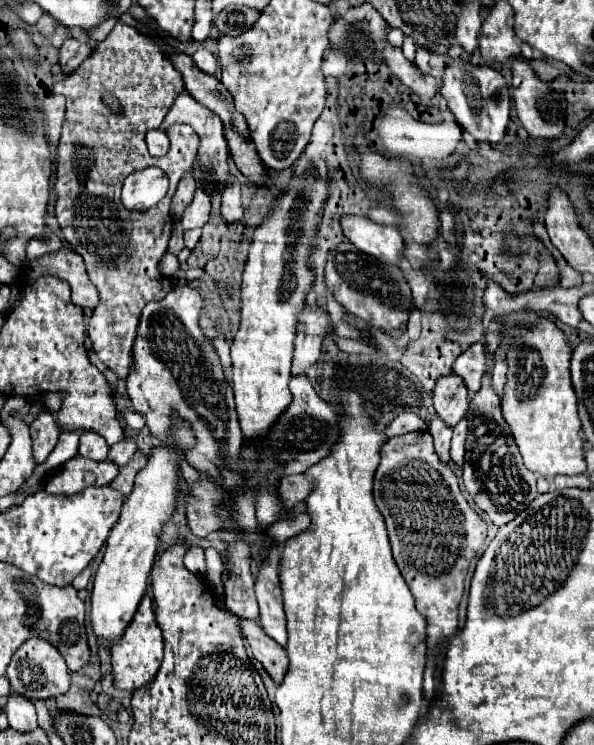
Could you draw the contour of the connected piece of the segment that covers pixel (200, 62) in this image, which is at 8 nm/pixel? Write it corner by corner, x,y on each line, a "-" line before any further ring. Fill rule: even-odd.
198,48
196,54
192,56
192,60
194,60
194,64
196,64
202,72
206,72
206,74
214,74
216,68
218,68
218,62
216,62
214,54
212,54
210,50
206,50
206,48

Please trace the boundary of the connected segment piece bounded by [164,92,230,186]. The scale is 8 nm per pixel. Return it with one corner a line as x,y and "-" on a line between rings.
188,92
184,94
178,94
174,104
172,104
172,110
166,114
164,122
184,122
188,126
194,128
194,132
200,136
200,148
198,148
198,158
194,162
194,178
208,186
212,182
220,182
220,184
226,184
228,180
228,164
226,164
226,158
228,158
228,144
226,144
226,138
224,138
224,124
222,120
210,112
208,108
204,108
200,102
196,102

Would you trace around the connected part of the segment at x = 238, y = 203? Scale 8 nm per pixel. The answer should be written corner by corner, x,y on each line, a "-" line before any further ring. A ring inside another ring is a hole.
230,174
230,182
222,194
222,216
226,222
238,222
242,220
244,208
242,208
242,192
240,182

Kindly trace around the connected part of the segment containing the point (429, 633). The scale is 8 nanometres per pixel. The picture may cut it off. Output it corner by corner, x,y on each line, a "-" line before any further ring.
428,432
394,436
384,444
382,460
374,476
374,500
384,514
392,554
416,598
416,610
426,618
426,646
430,652
440,640
452,638
458,632
458,606
464,594
464,578
470,562
478,556
478,550
486,542
488,522
474,508
470,508
452,466
438,458

